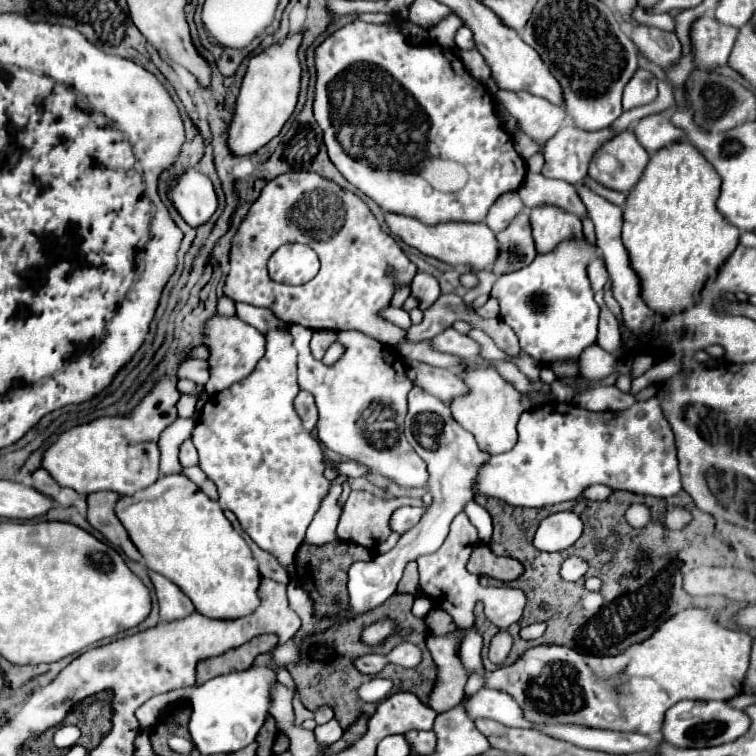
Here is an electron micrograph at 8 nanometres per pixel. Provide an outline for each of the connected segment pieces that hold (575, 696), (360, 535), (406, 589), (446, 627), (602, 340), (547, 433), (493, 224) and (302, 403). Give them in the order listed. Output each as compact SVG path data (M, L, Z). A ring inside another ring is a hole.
M688 609L680 611L670 621L662 623L658 631L646 641L632 645L622 655L616 657L590 657L574 649L546 643L528 649L514 665L500 667L496 671L486 671L482 665L482 637L472 627L466 635L466 641L460 647L460 661L468 675L480 675L486 689L496 689L508 693L522 709L522 715L532 725L582 725L592 729L610 729L610 731L630 731L652 735L660 731L662 717L666 709L684 699L694 701L728 701L742 693L744 675L750 665L750 645L752 637L748 633L724 629L712 621L710 611ZM588 659L600 659L600 671L594 669Z
M352 491L348 501L346 501L346 507L344 507L344 513L340 515L340 523L338 523L338 537L342 541L350 541L350 543L356 543L356 545L362 545L366 549L372 549L372 547L378 547L378 543L382 543L388 535L390 535L390 529L388 529L388 519L392 515L394 509L398 507L404 507L404 505L414 505L414 507L424 507L422 499L380 499L368 491Z
M412 561L410 565L406 565L404 569L404 577L398 585L398 593L408 593L412 597L422 597L422 589L418 587L418 571L416 571L416 563Z
M432 607L432 609L428 611L428 615L426 615L426 623L428 623L430 631L436 633L436 635L444 635L444 633L456 629L452 617L450 617L446 611L438 609L438 607Z
M606 307L600 311L600 327L598 327L598 341L596 343L614 357L622 349L618 321L614 319L614 315Z
M658 397L648 401L640 401L638 405L614 413L592 413L582 407L574 407L574 403L542 403L540 407L532 407L524 411L518 421L518 443L510 453L490 457L480 469L474 481L474 495L484 495L492 499L500 499L514 507L544 507L562 501L570 501L580 497L582 489L588 485L608 485L612 489L626 489L638 495L650 497L672 497L674 489L682 489L680 471L676 459L676 441L670 423L666 421L662 403Z
M514 191L514 193L506 193L506 195L502 195L496 203L494 203L494 209L490 209L490 213L488 213L488 217L486 217L486 225L494 231L494 233L498 233L498 231L502 231L512 219L514 219L514 215L518 213L518 211L522 211L524 207L522 207L522 201L520 201L520 197L518 197L518 193Z
M300 391L298 397L294 399L294 409L300 415L304 429L312 431L316 427L316 421L318 421L318 411L316 411L314 397L310 393L306 393L306 391Z

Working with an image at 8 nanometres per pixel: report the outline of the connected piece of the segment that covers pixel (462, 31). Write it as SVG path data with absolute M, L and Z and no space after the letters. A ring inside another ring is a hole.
M460 27L460 29L458 29L454 41L456 41L456 45L458 45L460 51L474 49L474 39L472 39L472 35L470 35L470 29L466 29L466 27Z

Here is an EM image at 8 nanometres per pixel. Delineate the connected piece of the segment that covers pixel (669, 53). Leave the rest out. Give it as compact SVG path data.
M638 25L632 31L632 41L650 63L662 67L664 71L668 71L668 67L676 65L682 57L682 45L680 45L676 33Z

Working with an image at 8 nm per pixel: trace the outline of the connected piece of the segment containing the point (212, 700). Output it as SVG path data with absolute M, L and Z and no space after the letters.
M252 665L250 669L218 675L206 681L202 687L188 687L177 689L170 693L157 695L138 708L135 716L140 728L150 728L156 724L158 716L173 702L187 699L192 703L192 715L188 723L188 731L192 735L194 747L200 755L218 755L218 753L234 753L250 745L260 727L266 721L272 703L272 687L276 685L276 671L266 665Z

